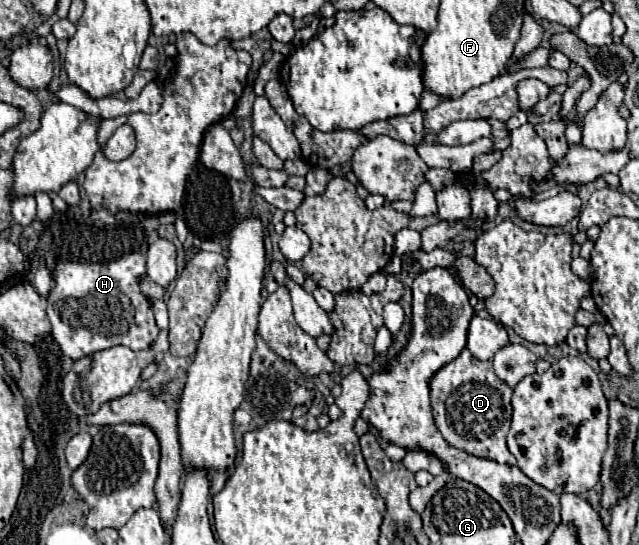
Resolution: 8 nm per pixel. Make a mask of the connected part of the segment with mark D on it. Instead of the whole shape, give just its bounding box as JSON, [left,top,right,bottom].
[430,351,516,465]

